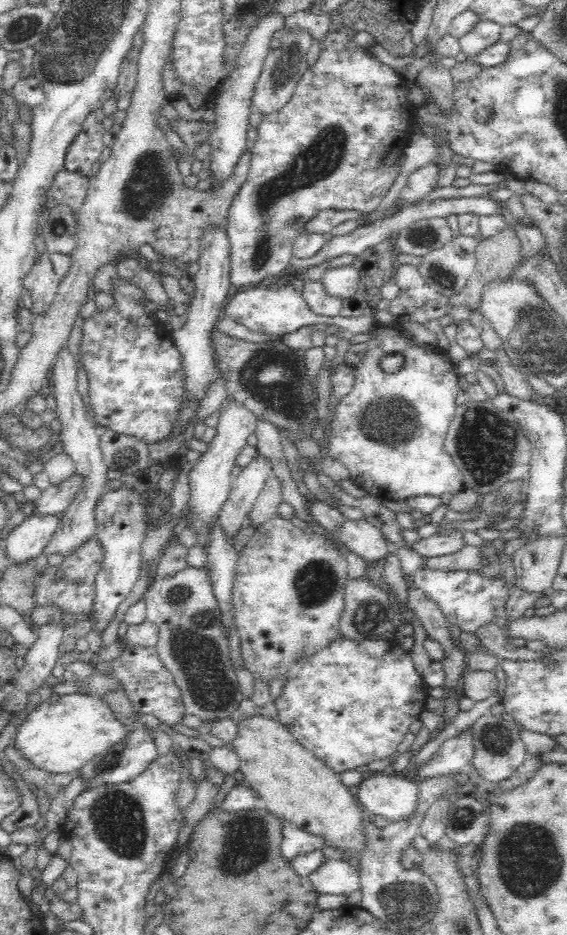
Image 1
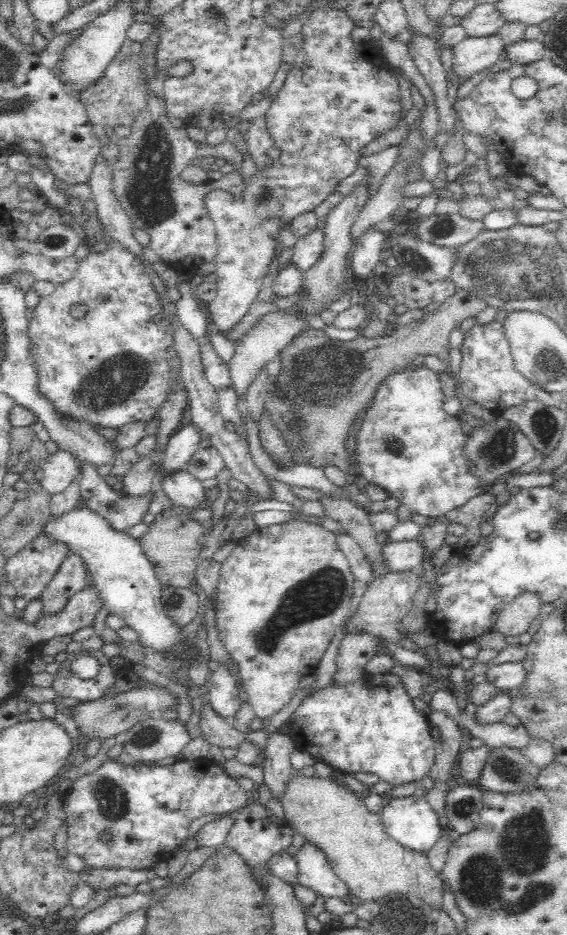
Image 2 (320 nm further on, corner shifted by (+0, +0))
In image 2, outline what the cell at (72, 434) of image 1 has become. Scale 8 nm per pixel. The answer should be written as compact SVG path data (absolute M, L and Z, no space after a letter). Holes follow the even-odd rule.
M40 533L14 558L6 559L6 578L15 586L18 596L32 602L40 598L67 556L67 546L57 544L52 538Z

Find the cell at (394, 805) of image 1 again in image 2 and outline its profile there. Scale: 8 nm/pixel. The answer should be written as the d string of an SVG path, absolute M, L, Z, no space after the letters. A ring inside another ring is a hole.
M420 792L410 796L402 796L402 798L386 797L380 815L384 833L413 850L427 853L440 838L441 828L438 824L436 811L430 806L425 795Z

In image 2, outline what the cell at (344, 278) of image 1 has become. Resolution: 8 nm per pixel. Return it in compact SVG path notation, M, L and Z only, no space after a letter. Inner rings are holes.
M369 228L355 240L348 264L353 280L363 280L372 273L380 262L380 253L386 248L386 240L388 236L384 233Z

